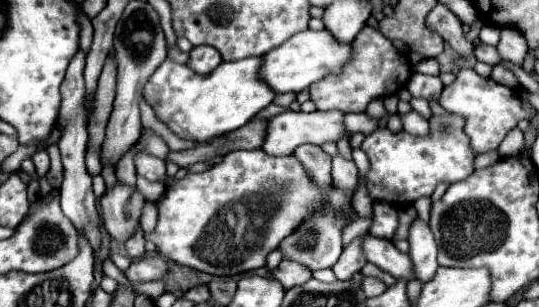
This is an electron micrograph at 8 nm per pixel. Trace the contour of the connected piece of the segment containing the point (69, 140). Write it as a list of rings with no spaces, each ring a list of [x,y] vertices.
[[[78,49],[78,53],[72,57],[60,91],[62,91],[62,107],[60,107],[60,117],[58,117],[58,129],[60,129],[58,147],[62,155],[62,165],[64,165],[64,183],[60,187],[60,207],[62,207],[62,213],[76,227],[84,229],[86,239],[96,251],[100,247],[96,197],[92,193],[92,177],[88,175],[84,167],[84,155],[88,147],[88,111],[84,111],[84,51],[82,49]]]

